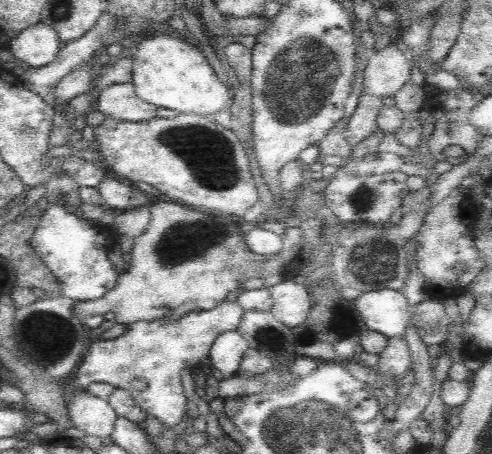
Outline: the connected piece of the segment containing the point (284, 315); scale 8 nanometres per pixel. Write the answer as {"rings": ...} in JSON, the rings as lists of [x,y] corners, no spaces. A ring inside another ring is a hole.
{"rings":[[[284,280],[268,288],[272,297],[271,313],[282,324],[294,328],[306,320],[312,308],[308,289],[303,284]]]}

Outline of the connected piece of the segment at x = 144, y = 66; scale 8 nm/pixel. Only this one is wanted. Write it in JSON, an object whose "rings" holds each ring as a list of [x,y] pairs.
{"rings":[[[169,30],[167,34],[156,34],[156,36],[146,38],[135,46],[132,56],[132,82],[135,86],[135,93],[142,100],[159,107],[161,112],[170,108],[174,112],[213,116],[216,112],[227,108],[226,104],[232,98],[230,90],[220,81],[202,50],[199,50],[199,43],[187,40]]]}

